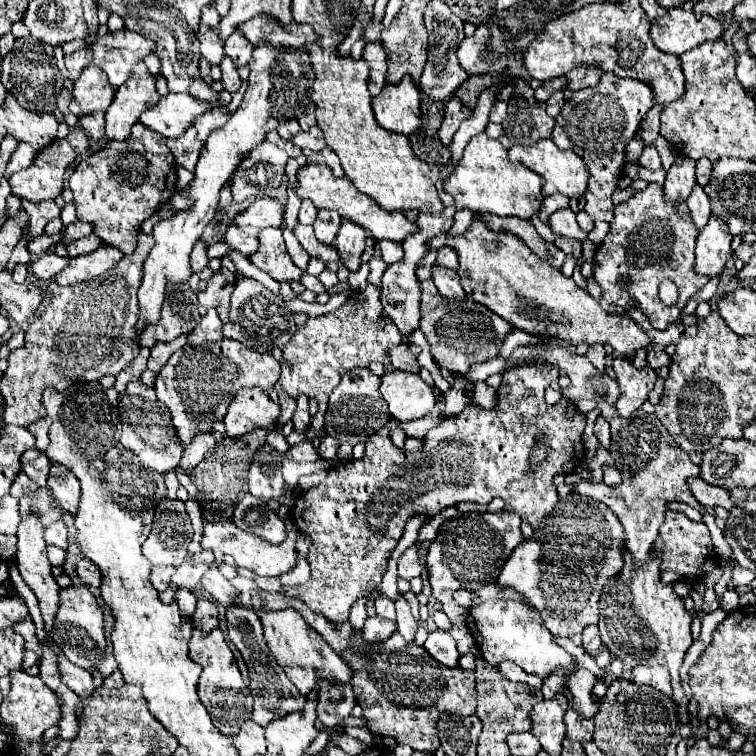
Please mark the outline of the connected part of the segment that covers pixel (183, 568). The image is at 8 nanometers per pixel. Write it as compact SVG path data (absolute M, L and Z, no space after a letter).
M188 561L182 563L178 567L178 571L173 576L173 583L178 587L186 587L186 589L196 589L202 575L206 572L206 569L209 569L209 564L198 563L192 565Z

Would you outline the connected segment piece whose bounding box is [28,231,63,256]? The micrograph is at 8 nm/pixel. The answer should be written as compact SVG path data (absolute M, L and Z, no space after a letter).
M62 231L52 236L43 234L40 237L37 237L36 239L33 239L32 241L30 241L30 243L28 243L28 250L33 255L41 256L51 247L51 245L61 243L62 239L63 239Z

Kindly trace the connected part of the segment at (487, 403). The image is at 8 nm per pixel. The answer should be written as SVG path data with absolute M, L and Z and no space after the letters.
M474 383L474 401L482 407L494 407L496 405L496 389L488 387L486 383Z

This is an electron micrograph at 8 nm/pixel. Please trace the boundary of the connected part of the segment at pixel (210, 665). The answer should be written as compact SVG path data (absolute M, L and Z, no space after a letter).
M194 629L190 643L188 643L188 655L192 661L200 663L204 669L200 675L200 683L198 683L198 697L202 705L208 709L214 721L214 727L224 735L234 735L236 731L240 731L240 725L252 715L252 695L242 681L236 659L228 643L224 641L222 631L214 629L210 635L202 635L200 631Z

